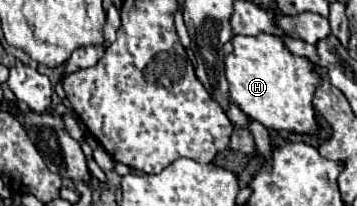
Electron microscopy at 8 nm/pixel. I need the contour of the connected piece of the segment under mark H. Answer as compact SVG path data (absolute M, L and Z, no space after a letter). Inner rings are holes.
M260 33L256 37L232 37L234 51L226 57L226 79L230 83L230 99L252 119L266 129L290 131L300 135L320 135L322 129L316 121L312 105L314 91L320 83L312 63L304 57L294 57L284 43Z

